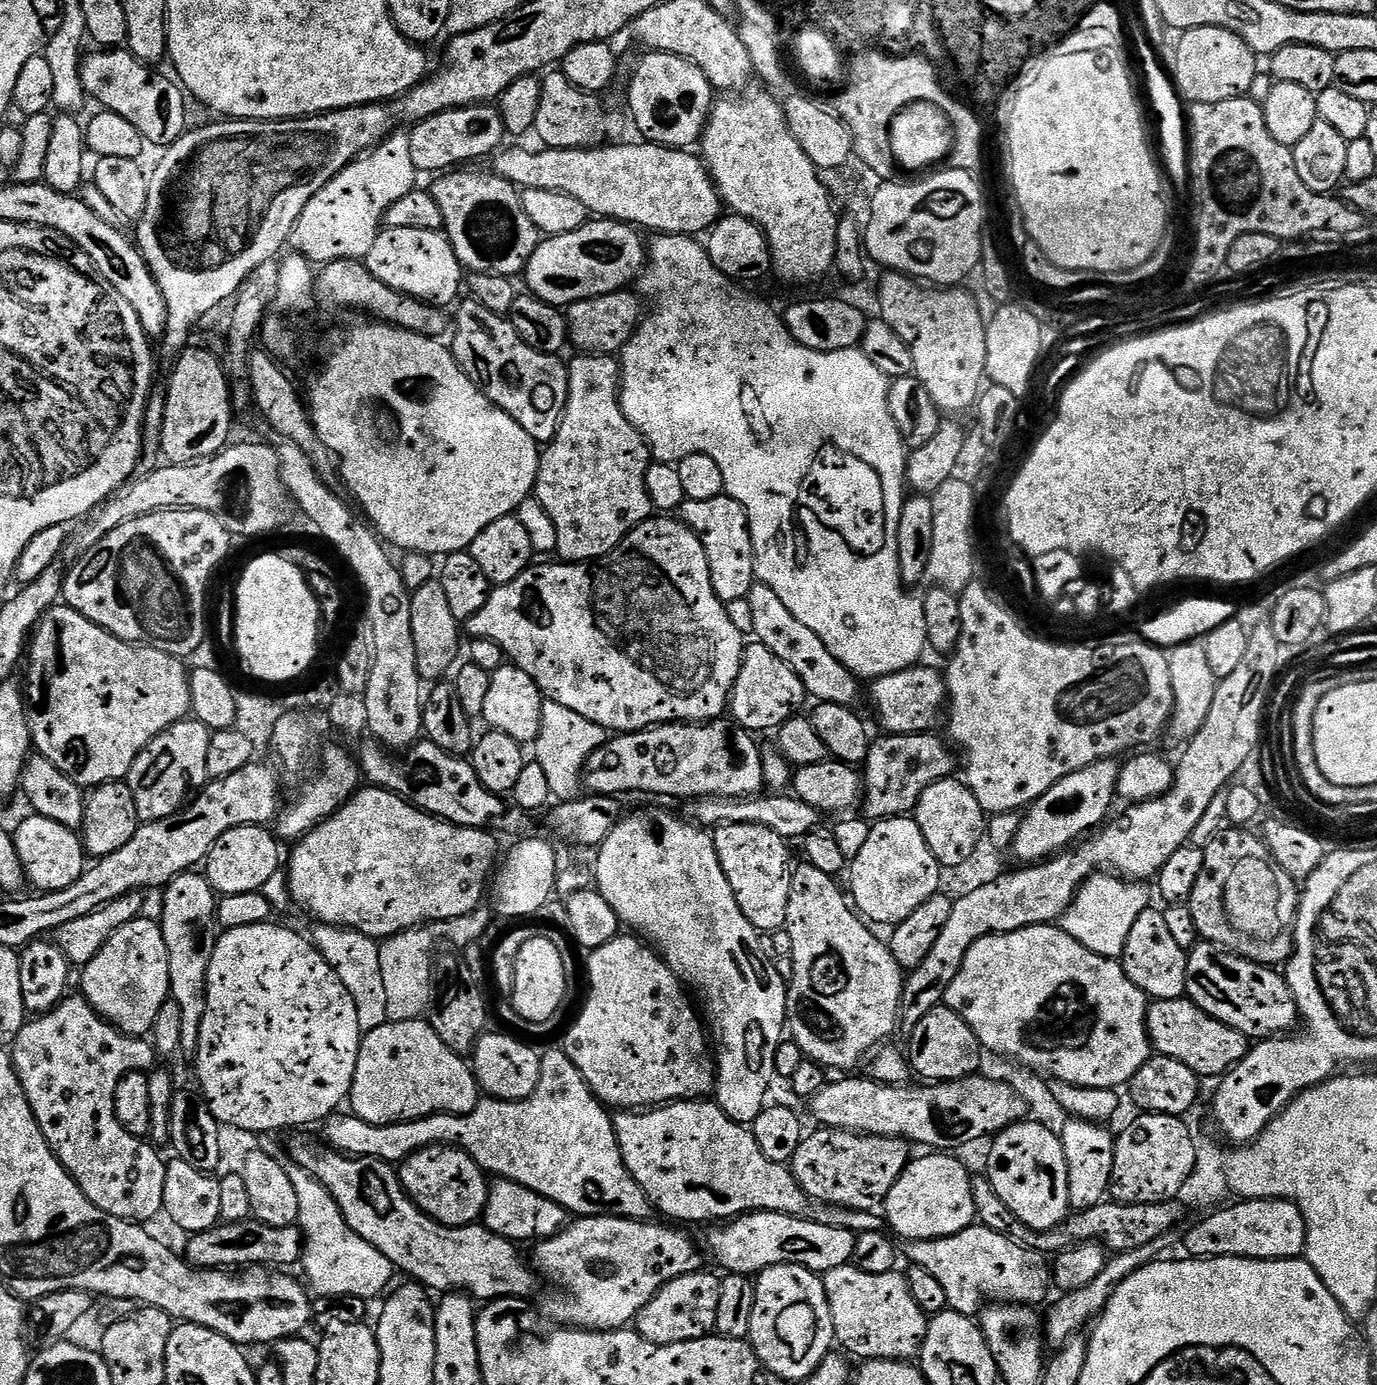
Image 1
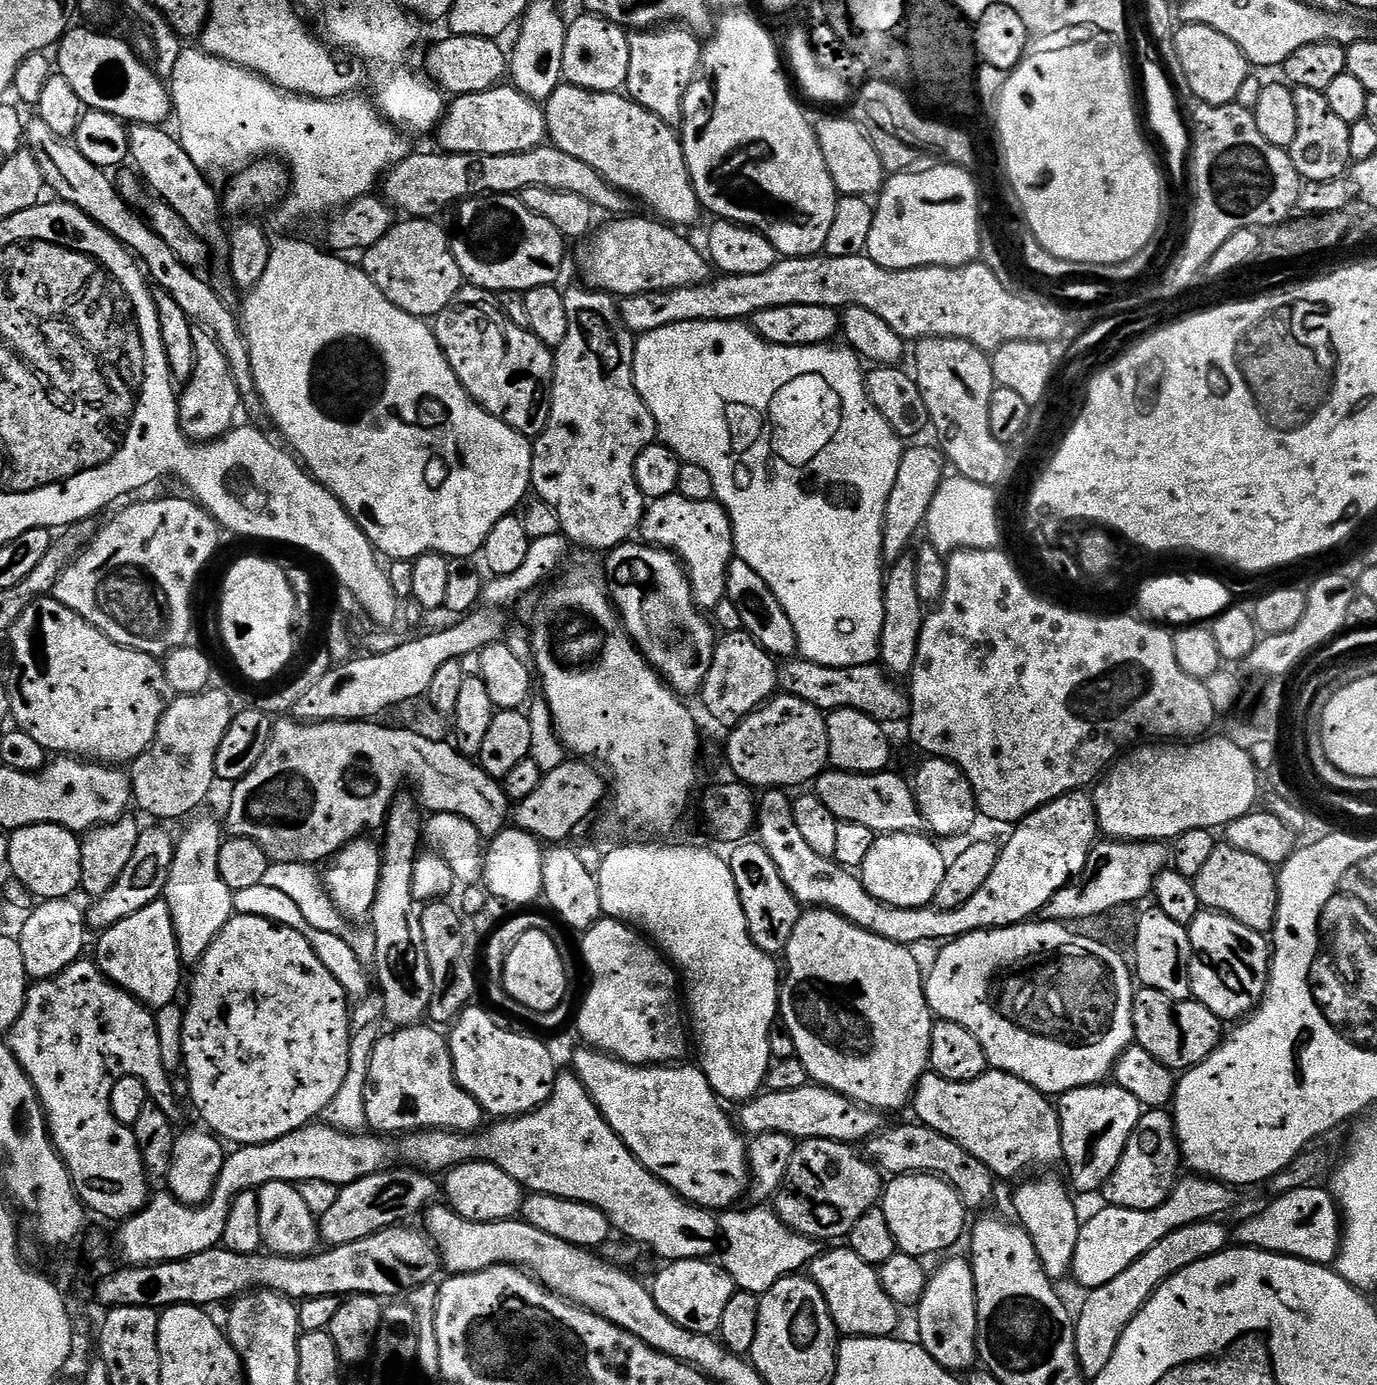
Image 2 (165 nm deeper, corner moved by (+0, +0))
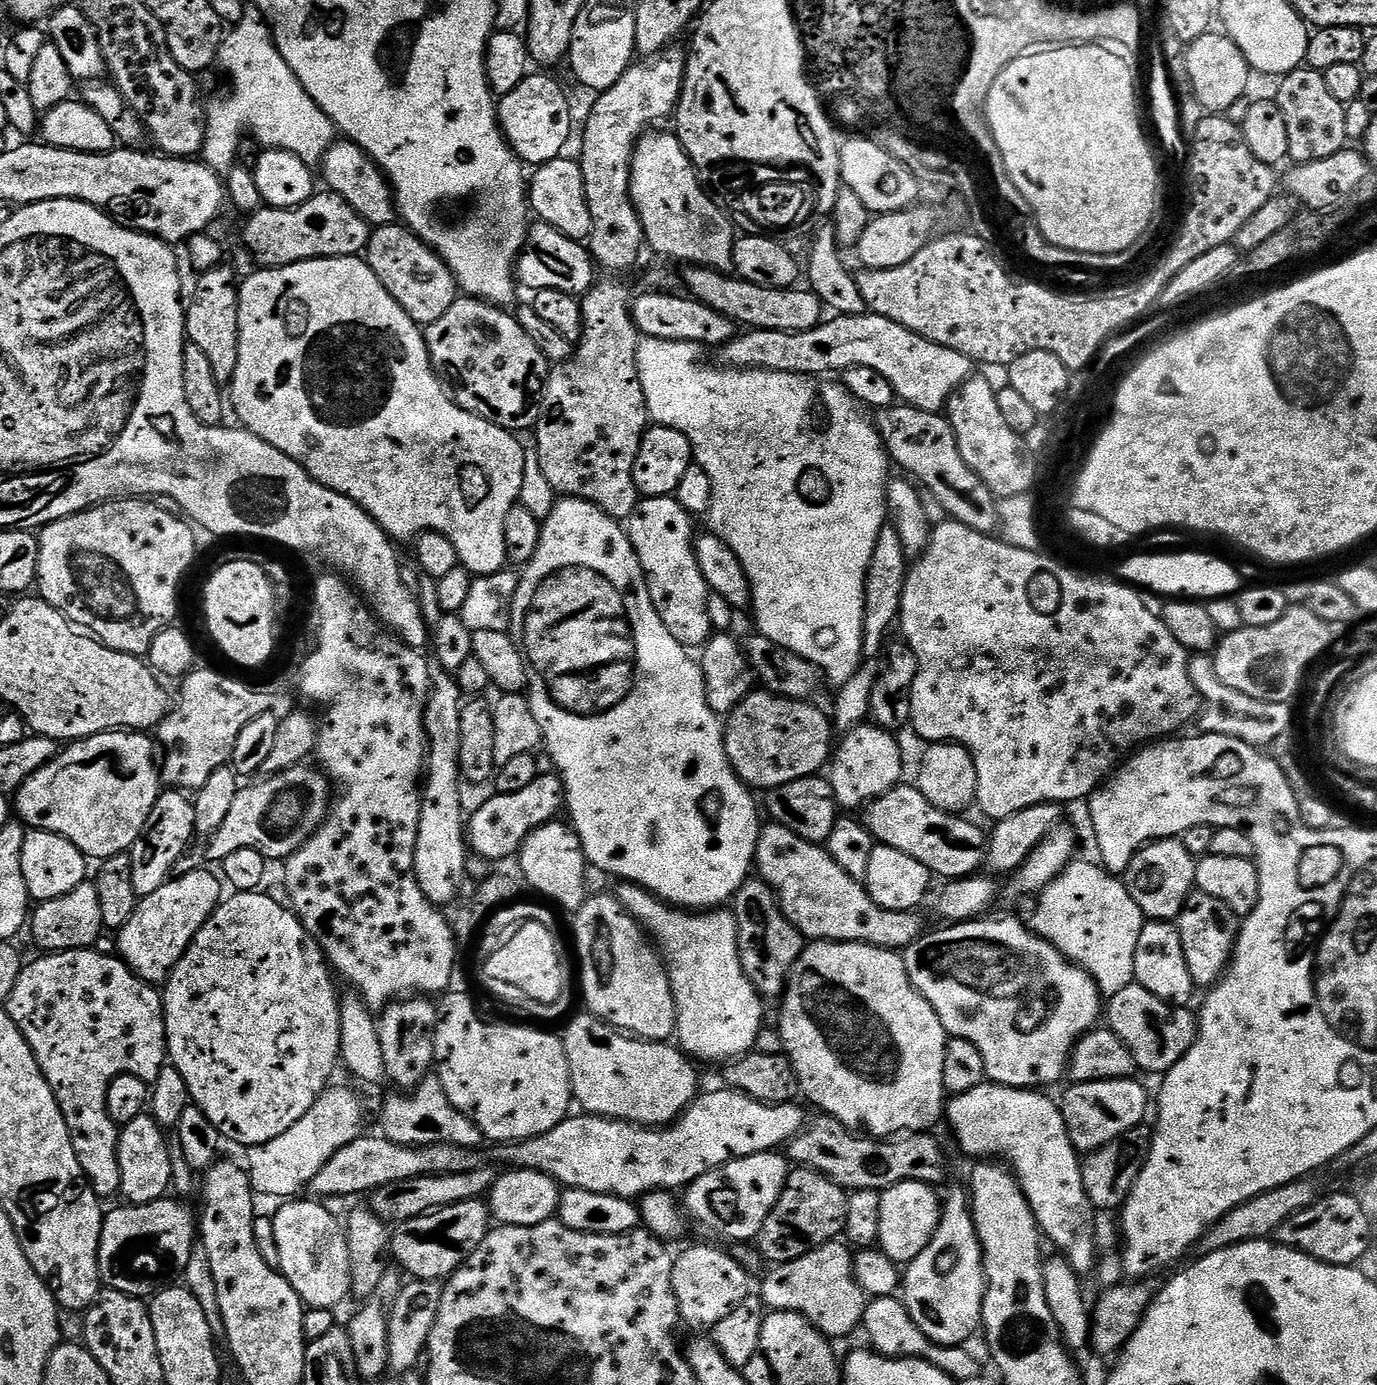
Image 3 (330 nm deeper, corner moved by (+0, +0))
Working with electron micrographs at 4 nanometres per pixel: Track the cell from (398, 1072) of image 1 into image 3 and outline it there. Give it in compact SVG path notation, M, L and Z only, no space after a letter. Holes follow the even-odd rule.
M429 1074L411 1094L396 1095L400 1096L388 1096L383 1101L384 1109L380 1112L380 1120L384 1123L382 1132L387 1139L399 1144L453 1144L475 1149L485 1143L486 1137L479 1126L446 1098L439 1076Z

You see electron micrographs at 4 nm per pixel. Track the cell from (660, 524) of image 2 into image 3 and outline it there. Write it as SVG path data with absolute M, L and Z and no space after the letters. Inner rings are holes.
M675 495L671 496L645 496L637 499L634 510L626 521L626 531L630 542L634 546L634 554L638 554L638 562L644 571L644 581L650 594L650 602L654 602L654 610L658 618L683 648L689 650L703 649L704 645L712 639L714 629L710 622L710 610L708 609L708 597L710 589L706 578L702 574L702 566L696 557L696 541L698 531L694 525L694 517L691 512L676 501Z

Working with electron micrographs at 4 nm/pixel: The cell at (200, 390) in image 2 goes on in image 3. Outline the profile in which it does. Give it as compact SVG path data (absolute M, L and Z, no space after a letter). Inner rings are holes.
M217 266L199 273L200 281L187 301L184 313L184 330L187 343L198 346L214 366L214 378L221 386L231 385L234 370L238 370L238 306L240 290L235 267Z

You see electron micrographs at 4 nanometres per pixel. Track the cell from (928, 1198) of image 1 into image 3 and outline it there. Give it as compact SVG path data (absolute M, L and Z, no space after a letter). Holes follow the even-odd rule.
M907 1180L895 1184L880 1192L882 1198L882 1222L880 1223L881 1252L884 1252L894 1263L901 1266L911 1264L928 1243L934 1238L936 1227L940 1224L942 1211L941 1197L936 1197L937 1189L931 1184Z

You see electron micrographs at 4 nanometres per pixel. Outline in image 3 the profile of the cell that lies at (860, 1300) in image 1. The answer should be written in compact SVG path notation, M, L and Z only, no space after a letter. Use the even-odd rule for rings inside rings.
M834 1239L828 1244L810 1250L810 1254L802 1254L802 1258L775 1265L771 1269L772 1273L765 1278L764 1285L758 1289L759 1295L771 1311L802 1314L823 1336L829 1338L848 1336L855 1328L857 1331L863 1325L864 1309L866 1307L864 1291L860 1289L860 1284L854 1274L853 1259L853 1249L847 1243Z

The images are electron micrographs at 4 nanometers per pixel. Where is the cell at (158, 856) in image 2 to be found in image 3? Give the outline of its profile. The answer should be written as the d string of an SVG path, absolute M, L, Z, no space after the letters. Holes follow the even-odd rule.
M164 790L154 802L154 810L150 810L150 818L146 818L146 826L142 834L130 849L134 866L134 890L137 897L143 898L154 894L158 886L162 886L173 875L176 863L189 851L188 843L196 832L194 822L195 803L188 800L183 791Z

